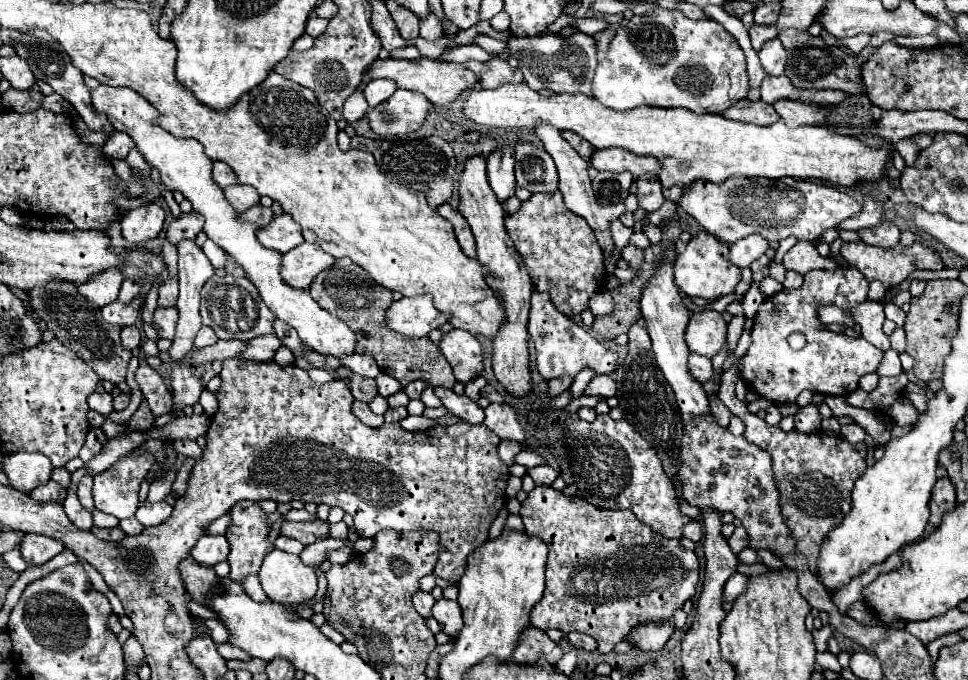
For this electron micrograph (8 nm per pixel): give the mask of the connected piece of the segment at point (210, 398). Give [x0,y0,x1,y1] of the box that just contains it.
[199,390,219,416]

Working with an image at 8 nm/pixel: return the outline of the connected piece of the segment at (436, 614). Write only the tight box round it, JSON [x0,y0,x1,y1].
[433,598,463,636]

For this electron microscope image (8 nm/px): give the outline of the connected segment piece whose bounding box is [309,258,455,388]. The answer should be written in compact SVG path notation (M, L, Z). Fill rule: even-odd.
M341 258L333 264L333 268L323 270L309 286L311 298L329 314L335 314L339 320L343 320L357 336L355 352L357 354L371 354L381 368L381 372L391 374L401 382L401 388L405 388L413 380L425 380L431 386L447 386L453 388L455 376L445 360L443 352L439 352L437 344L431 338L419 338L411 340L407 336L399 336L399 332L391 332L387 328L385 312L393 302L393 294L373 282L361 266L351 262L349 258Z

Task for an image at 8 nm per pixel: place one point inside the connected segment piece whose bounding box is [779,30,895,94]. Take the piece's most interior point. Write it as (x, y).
(812, 65)

